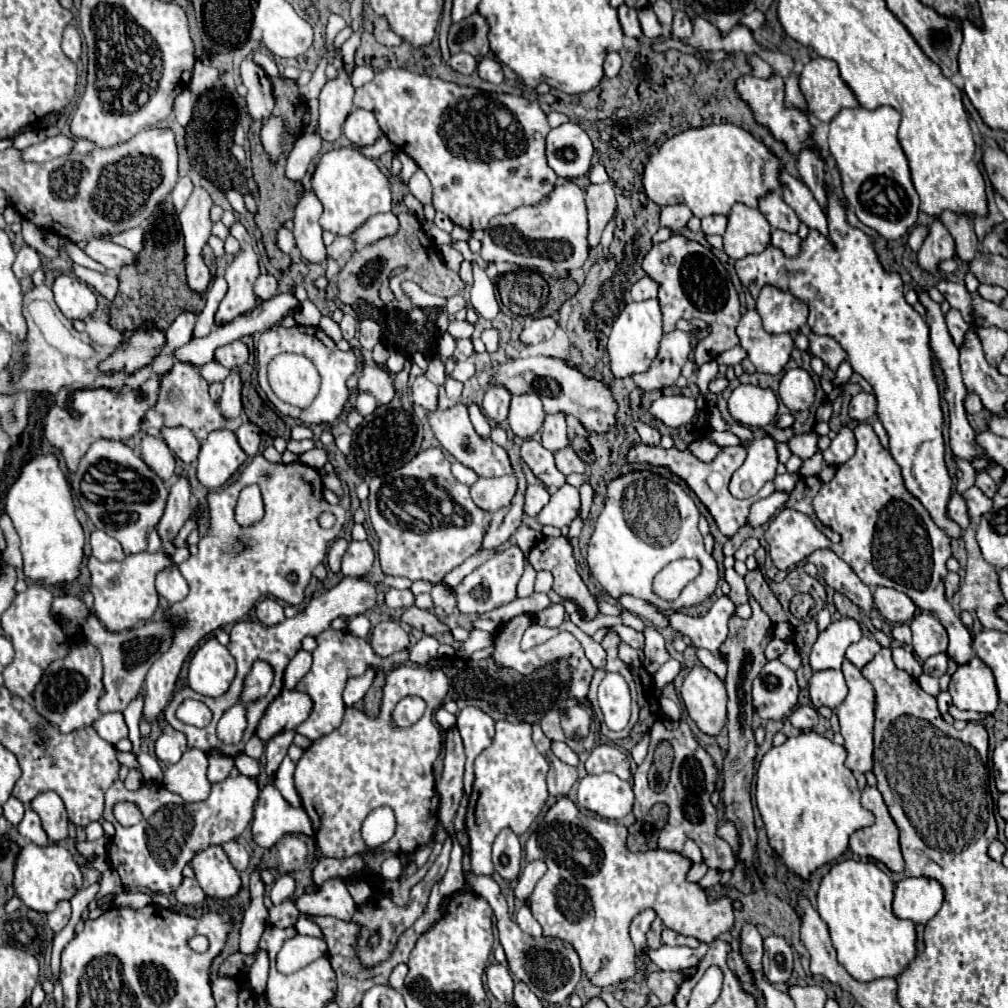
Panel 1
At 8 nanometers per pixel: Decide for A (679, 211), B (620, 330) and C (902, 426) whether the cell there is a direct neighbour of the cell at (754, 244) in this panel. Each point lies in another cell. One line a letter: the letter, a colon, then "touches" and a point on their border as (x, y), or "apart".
A: apart
B: apart
C: touches (753, 253)

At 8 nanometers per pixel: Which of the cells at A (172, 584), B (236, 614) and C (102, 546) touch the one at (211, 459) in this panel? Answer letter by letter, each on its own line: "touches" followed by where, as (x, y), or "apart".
A: apart
B: touches (231, 478)
C: apart

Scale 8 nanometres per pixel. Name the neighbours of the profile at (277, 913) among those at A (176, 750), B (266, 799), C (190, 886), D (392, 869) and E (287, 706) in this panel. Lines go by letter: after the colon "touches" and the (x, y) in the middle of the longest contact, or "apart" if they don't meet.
A: apart
B: apart
C: apart
D: apart
E: apart

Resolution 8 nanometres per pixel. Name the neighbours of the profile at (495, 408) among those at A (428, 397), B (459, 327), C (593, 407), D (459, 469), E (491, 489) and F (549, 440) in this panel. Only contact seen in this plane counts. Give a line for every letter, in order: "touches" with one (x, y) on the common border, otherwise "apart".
A: apart
B: apart
C: touches (504, 388)
D: apart
E: apart
F: apart

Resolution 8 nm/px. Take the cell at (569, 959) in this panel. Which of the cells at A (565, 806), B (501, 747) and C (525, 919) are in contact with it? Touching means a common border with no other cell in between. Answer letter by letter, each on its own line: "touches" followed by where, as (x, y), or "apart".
A: touches (571, 945)
B: touches (480, 873)
C: touches (525, 932)

